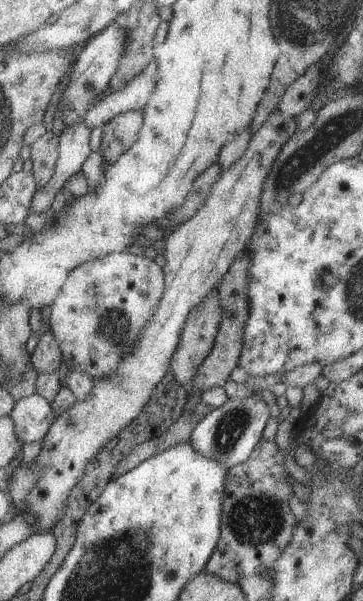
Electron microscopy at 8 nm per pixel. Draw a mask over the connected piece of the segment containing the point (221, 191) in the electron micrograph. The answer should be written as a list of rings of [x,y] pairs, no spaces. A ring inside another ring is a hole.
[[[319,64],[310,66],[299,78],[293,81],[293,84],[290,84],[290,87],[286,89],[285,94],[281,97],[278,107],[266,118],[261,128],[258,128],[258,131],[252,134],[245,154],[231,168],[221,171],[203,206],[189,220],[181,225],[176,225],[171,236],[164,239],[167,264],[165,264],[163,272],[166,287],[153,318],[146,324],[134,348],[124,357],[116,370],[107,377],[94,381],[92,393],[85,400],[76,400],[69,410],[57,417],[49,427],[47,434],[42,438],[44,440],[42,451],[33,463],[39,465],[44,472],[35,488],[26,496],[22,512],[22,515],[34,526],[36,534],[51,530],[56,520],[65,510],[69,493],[84,475],[84,468],[87,463],[99,452],[103,444],[110,438],[117,436],[122,428],[129,426],[137,418],[137,415],[141,414],[155,387],[170,370],[171,357],[179,344],[187,315],[196,306],[199,306],[207,295],[214,291],[236,256],[247,248],[260,214],[259,203],[263,183],[281,147],[297,132],[297,120],[301,111],[313,107],[313,100],[315,100],[313,93],[321,82],[319,68]]]

